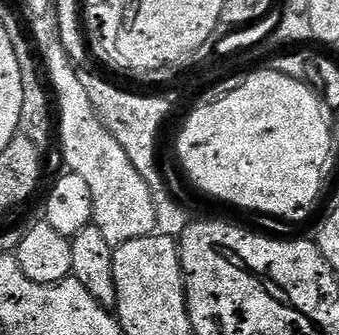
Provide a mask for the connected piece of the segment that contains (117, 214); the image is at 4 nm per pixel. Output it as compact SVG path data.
M48 23L40 37L48 75L54 89L56 111L60 113L60 147L65 167L71 174L87 182L93 199L93 224L100 229L110 247L119 247L128 241L156 231L157 215L151 191L140 173L132 168L128 153L100 122L92 101L79 81L77 68L71 64L58 39L57 26Z

